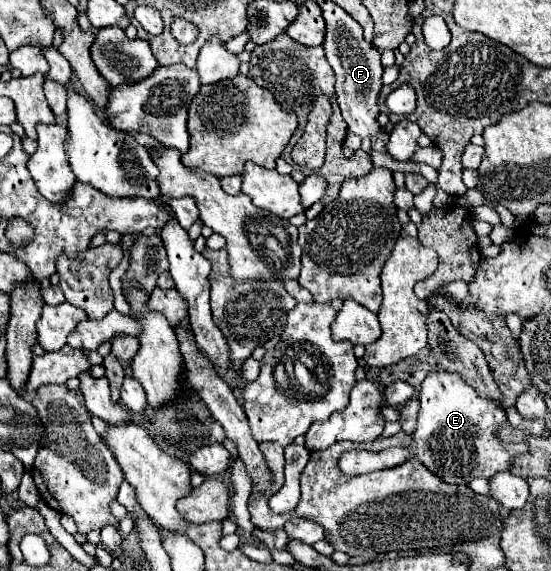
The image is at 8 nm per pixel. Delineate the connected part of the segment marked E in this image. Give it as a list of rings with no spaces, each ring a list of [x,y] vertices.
[[[433,372],[429,374],[419,390],[419,420],[417,430],[413,432],[413,444],[401,450],[383,450],[383,452],[365,452],[365,450],[347,450],[339,458],[339,468],[347,476],[369,474],[375,470],[395,468],[411,458],[417,458],[425,468],[439,476],[447,484],[469,484],[475,478],[491,478],[493,474],[507,470],[511,458],[525,454],[525,442],[505,444],[497,438],[495,430],[501,422],[507,420],[505,410],[495,402],[481,400],[471,386],[465,386],[459,374]]]

